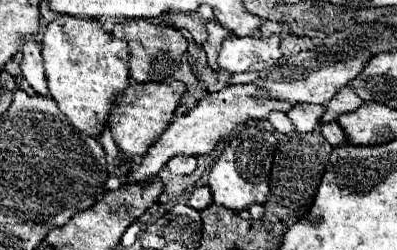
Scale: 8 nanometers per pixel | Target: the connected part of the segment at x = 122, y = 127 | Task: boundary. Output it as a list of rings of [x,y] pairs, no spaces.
[[[133,79],[129,81],[125,91],[117,95],[113,103],[113,111],[109,113],[107,119],[107,127],[113,135],[113,141],[123,161],[131,161],[135,155],[143,157],[145,151],[149,151],[157,135],[161,135],[165,127],[171,123],[173,111],[183,91],[185,85],[181,81],[171,81],[171,83],[133,83]]]

